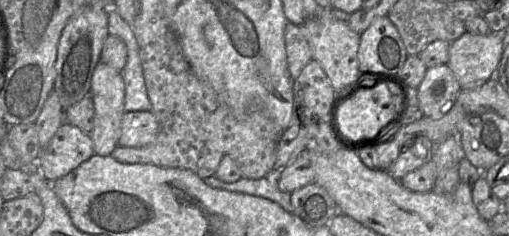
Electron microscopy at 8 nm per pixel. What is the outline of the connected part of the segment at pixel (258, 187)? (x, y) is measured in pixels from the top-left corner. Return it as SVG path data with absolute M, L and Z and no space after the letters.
M273 172L260 179L241 178L236 182L226 183L215 176L203 179L204 182L216 189L222 189L229 192L237 192L261 197L277 203L285 211L292 213L290 194L282 192L277 184L277 172Z

